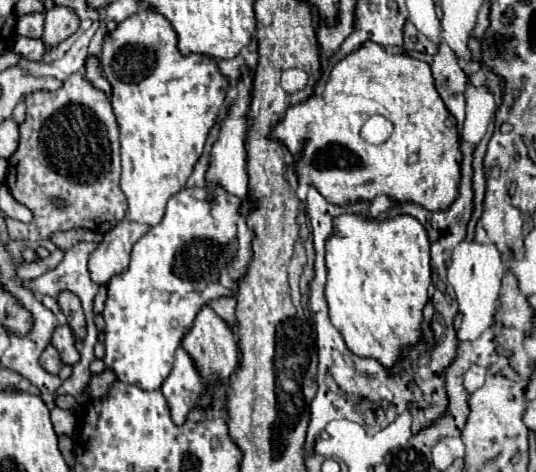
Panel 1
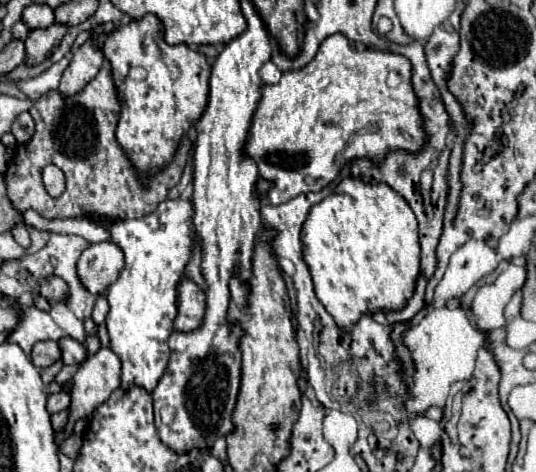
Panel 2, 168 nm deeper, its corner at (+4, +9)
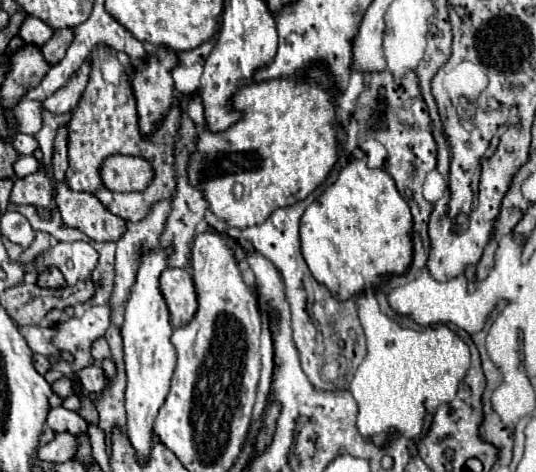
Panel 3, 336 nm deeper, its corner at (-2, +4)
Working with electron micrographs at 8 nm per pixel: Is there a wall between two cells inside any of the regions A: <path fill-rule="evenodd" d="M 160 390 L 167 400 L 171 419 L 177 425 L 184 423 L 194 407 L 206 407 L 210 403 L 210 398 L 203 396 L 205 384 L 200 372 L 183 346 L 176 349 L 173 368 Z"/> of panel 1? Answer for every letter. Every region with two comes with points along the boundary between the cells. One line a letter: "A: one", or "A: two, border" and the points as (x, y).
A: one

